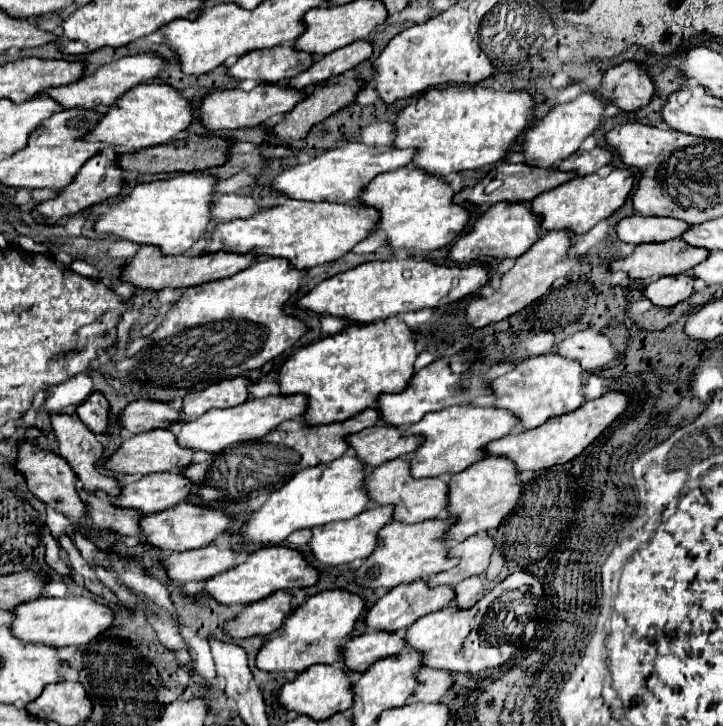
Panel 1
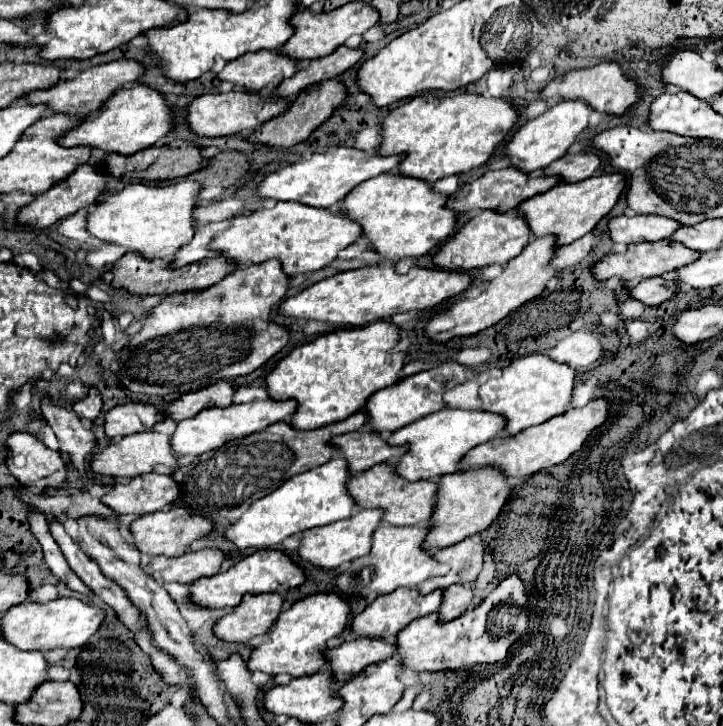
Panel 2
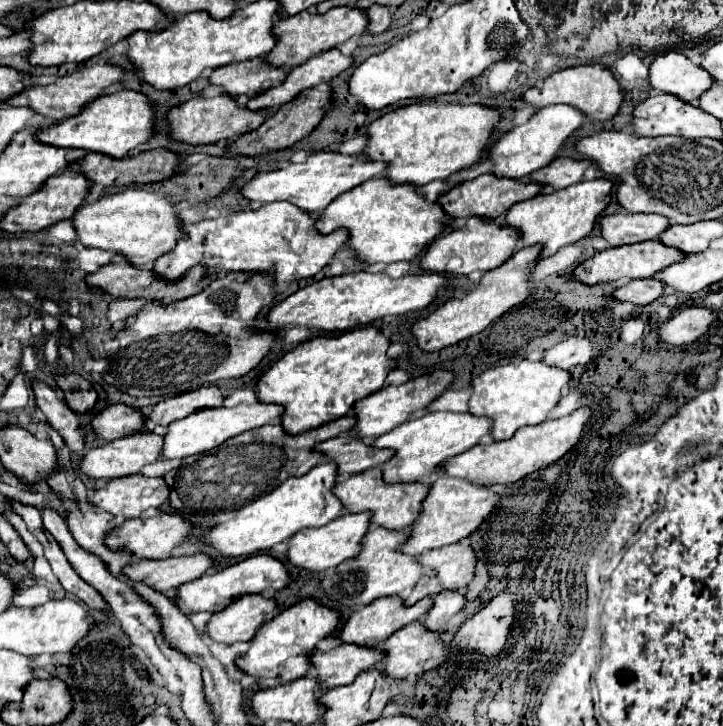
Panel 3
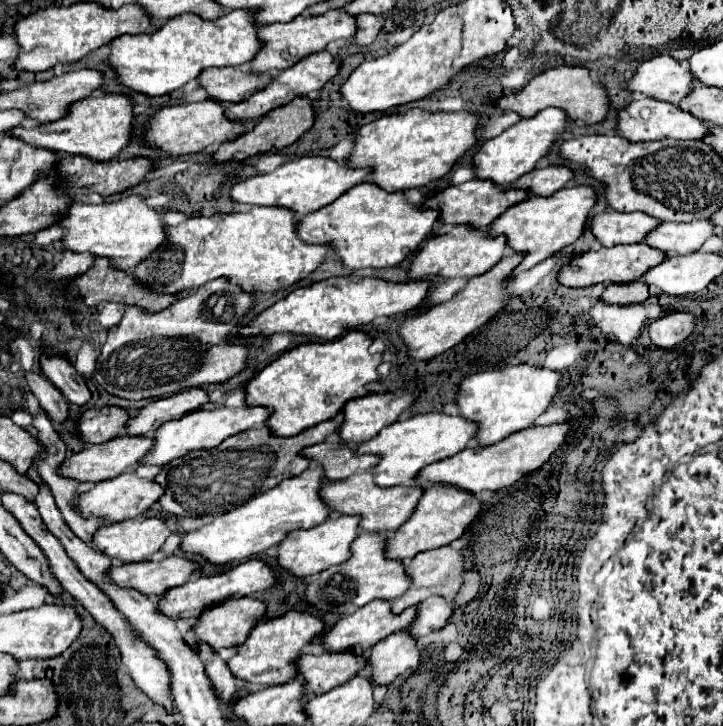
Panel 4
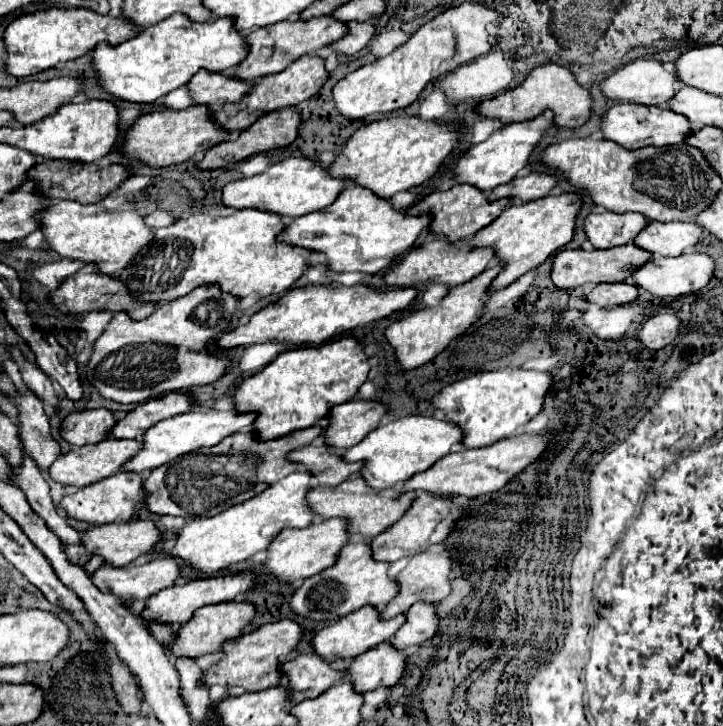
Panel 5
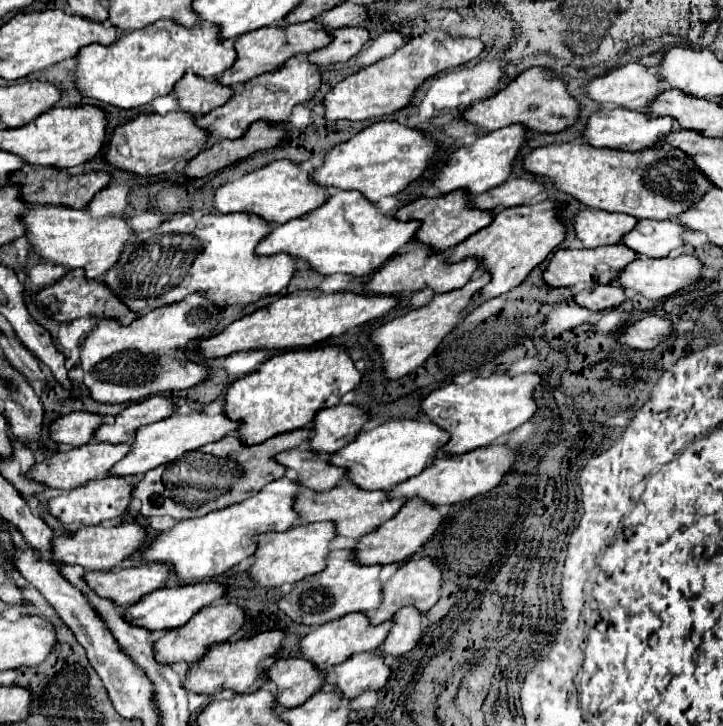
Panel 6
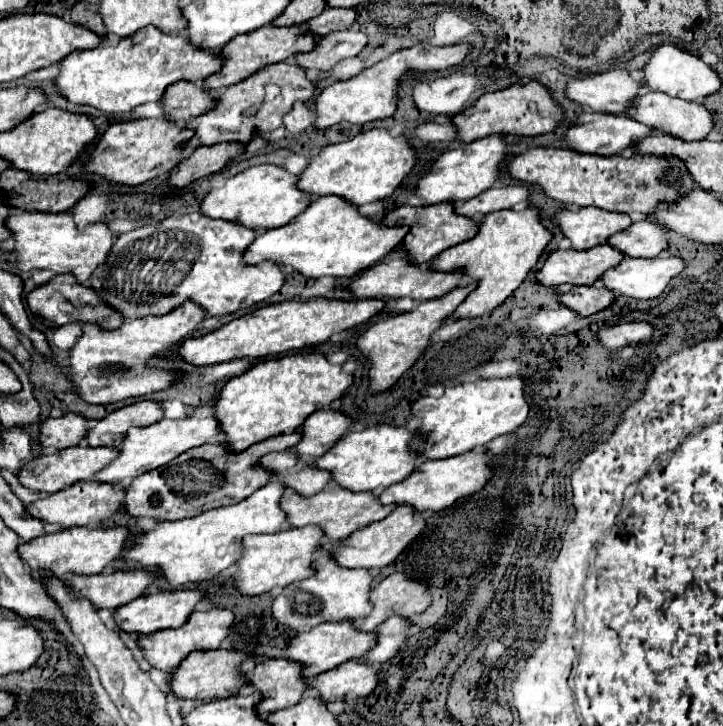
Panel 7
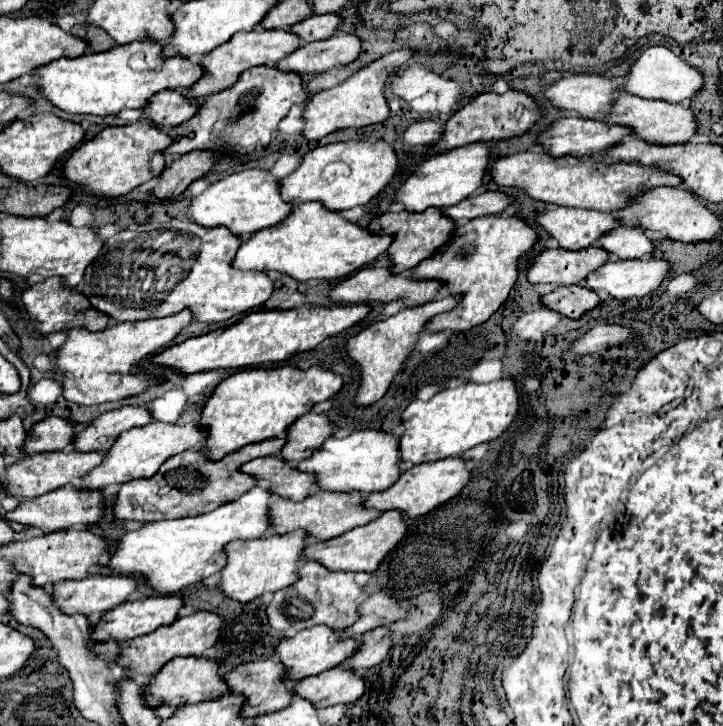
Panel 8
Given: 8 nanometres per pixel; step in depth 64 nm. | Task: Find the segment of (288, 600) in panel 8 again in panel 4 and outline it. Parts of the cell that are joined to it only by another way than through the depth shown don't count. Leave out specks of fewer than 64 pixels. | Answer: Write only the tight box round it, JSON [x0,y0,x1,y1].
[308,532,412,616]

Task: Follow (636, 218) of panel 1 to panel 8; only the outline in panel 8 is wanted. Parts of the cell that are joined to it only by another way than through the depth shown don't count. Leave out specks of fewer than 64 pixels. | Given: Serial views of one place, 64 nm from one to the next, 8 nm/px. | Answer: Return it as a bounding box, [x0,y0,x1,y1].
[536,206,622,250]

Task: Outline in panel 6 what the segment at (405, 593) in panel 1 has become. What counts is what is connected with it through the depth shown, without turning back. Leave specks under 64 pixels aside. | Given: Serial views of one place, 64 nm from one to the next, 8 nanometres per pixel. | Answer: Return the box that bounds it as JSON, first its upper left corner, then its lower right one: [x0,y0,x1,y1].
[300,612,392,672]

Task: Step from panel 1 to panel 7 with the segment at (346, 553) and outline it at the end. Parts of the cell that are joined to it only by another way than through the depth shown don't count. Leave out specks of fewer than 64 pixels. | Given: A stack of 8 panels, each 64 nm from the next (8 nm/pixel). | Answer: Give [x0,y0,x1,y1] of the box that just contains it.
[234,526,324,596]

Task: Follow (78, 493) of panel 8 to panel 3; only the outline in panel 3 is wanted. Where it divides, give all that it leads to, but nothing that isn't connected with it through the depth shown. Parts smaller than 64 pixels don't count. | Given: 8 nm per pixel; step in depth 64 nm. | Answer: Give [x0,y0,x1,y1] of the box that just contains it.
[92,474,170,518]

